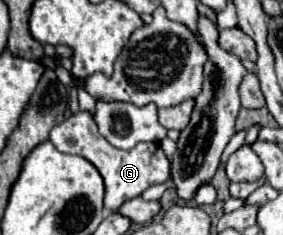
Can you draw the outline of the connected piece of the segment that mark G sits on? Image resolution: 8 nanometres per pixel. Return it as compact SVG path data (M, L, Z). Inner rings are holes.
M77 111L63 123L55 125L51 129L49 141L59 151L81 155L99 169L99 173L103 175L103 181L105 181L105 209L107 211L117 211L117 207L121 207L121 203L125 203L133 197L139 197L147 187L169 179L169 159L163 153L159 143L137 143L137 147L133 147L129 151L117 149L97 131L97 125L95 125L91 113L87 113L87 111Z

